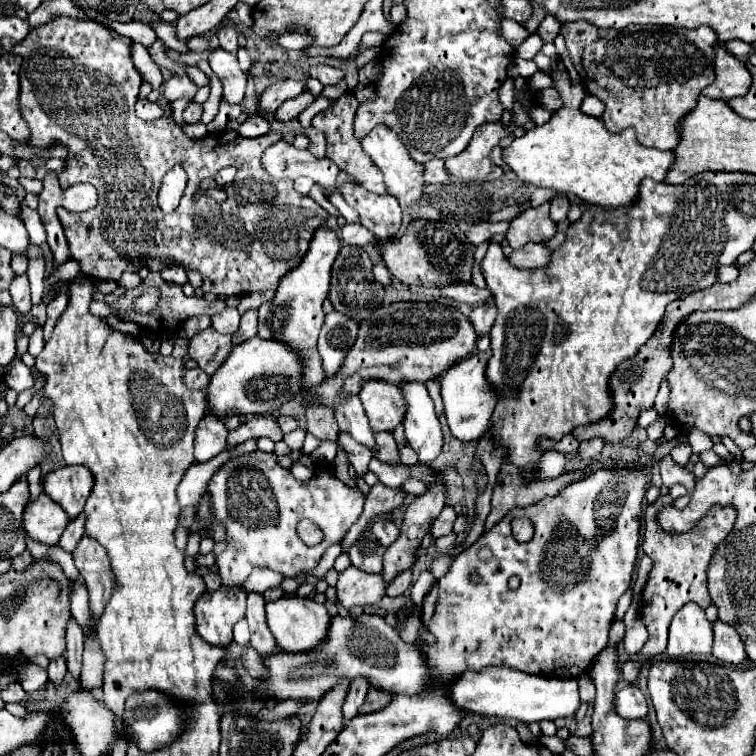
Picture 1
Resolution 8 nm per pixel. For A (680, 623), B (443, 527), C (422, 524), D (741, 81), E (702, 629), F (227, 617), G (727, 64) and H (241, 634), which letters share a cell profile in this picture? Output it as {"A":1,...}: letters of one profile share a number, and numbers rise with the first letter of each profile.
{"A":1,"B":2,"C":3,"D":4,"E":1,"F":5,"G":4,"H":6}

